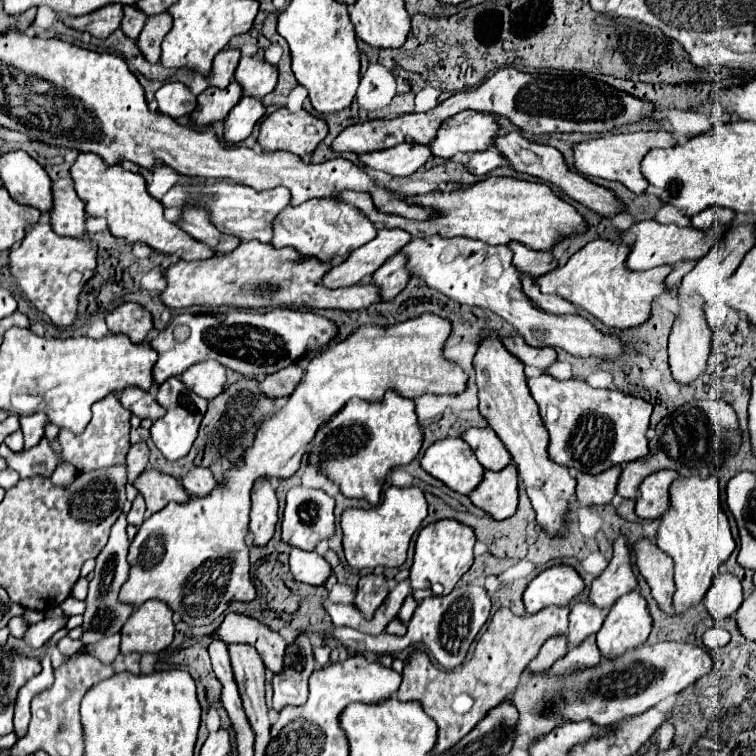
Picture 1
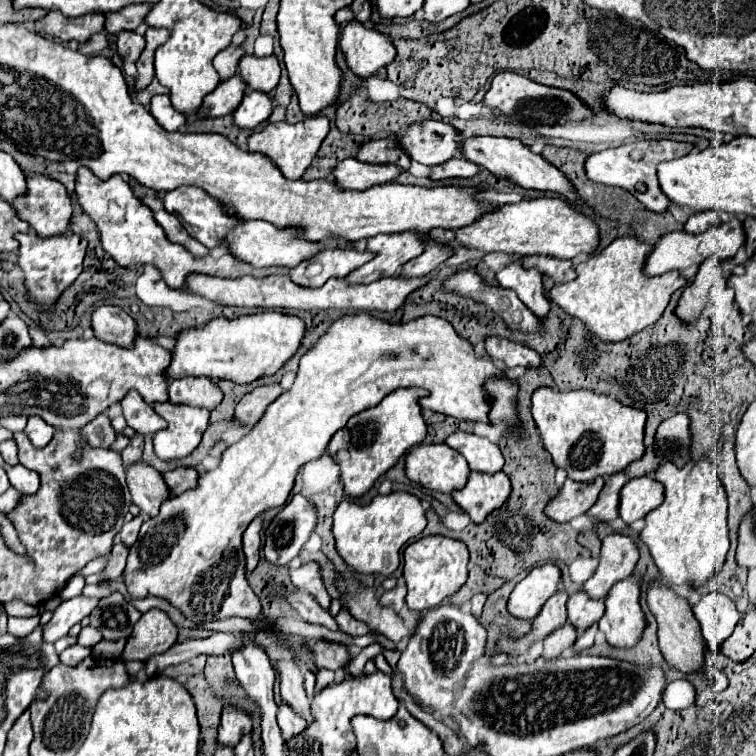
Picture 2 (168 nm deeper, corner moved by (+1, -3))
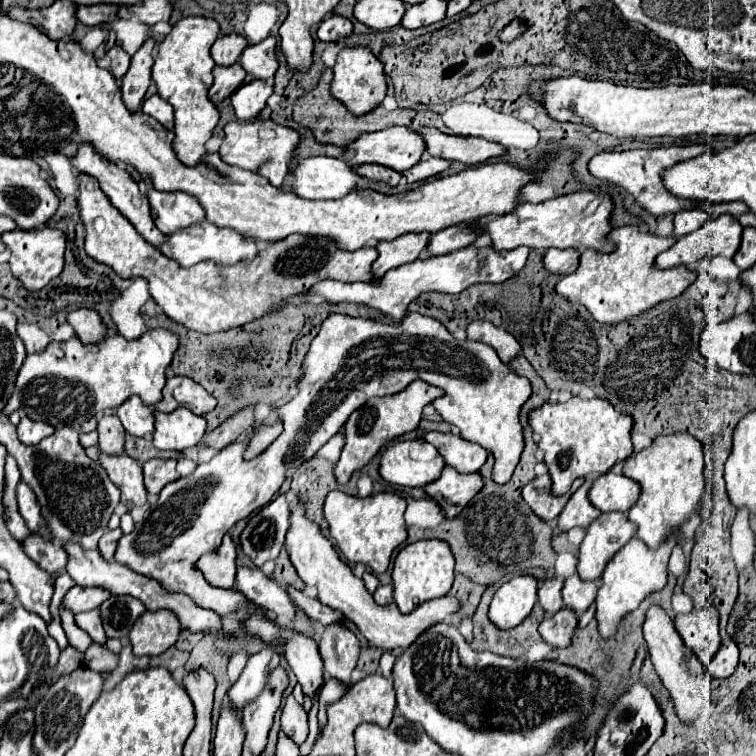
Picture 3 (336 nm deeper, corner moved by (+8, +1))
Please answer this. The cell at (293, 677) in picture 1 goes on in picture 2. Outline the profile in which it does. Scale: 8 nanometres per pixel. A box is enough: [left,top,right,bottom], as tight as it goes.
[277,706,307,744]

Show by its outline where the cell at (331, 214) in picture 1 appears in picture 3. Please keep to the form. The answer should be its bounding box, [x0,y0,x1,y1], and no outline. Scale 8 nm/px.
[160,220,258,268]

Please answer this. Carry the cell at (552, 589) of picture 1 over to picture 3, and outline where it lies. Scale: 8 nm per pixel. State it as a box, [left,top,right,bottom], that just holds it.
[490,576,538,628]

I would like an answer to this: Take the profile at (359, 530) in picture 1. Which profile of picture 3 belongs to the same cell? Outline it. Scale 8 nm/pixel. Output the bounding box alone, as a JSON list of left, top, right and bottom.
[324,490,406,574]

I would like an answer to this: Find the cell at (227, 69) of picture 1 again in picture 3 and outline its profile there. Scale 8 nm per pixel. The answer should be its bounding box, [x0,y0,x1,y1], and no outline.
[212,34,248,66]

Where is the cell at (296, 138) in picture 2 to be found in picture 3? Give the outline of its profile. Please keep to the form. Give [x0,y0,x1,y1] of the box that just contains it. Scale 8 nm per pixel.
[220,120,300,187]

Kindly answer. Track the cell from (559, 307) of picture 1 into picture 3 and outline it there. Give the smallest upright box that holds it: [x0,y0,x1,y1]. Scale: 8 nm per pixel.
[302,246,528,322]

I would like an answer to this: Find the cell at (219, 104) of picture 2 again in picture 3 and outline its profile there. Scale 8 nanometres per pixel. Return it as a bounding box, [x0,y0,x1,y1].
[208,64,246,104]

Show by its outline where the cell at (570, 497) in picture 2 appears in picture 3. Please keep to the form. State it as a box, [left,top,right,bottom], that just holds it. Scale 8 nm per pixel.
[524,476,574,520]

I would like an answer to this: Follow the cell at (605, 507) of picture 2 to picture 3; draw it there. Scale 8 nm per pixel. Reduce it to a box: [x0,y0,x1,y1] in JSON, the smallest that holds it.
[558,476,602,530]

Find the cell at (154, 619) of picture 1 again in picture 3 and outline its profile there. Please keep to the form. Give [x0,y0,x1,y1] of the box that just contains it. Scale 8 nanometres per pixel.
[128,610,180,656]

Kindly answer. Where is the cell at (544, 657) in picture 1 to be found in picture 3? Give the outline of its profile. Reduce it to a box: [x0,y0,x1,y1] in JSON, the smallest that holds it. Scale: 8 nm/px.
[538,608,578,648]

